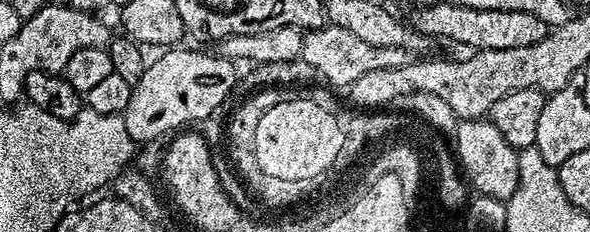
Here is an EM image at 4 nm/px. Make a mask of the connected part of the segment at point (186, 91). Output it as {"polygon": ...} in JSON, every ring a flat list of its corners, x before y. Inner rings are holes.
{"polygon":[[174,46,169,50,163,51,161,54,149,61,144,70,144,74,140,78,140,82,134,85,134,93,132,94,132,102,128,102,124,113,124,119,128,126,130,137,136,142,142,140,158,140,161,136,169,137,171,134,177,133,179,130,185,129,193,120,206,120,226,99,230,96,230,91,234,88,234,83,239,83,240,72,238,72,233,63,225,60,220,55,206,52,193,52,187,46]]}

